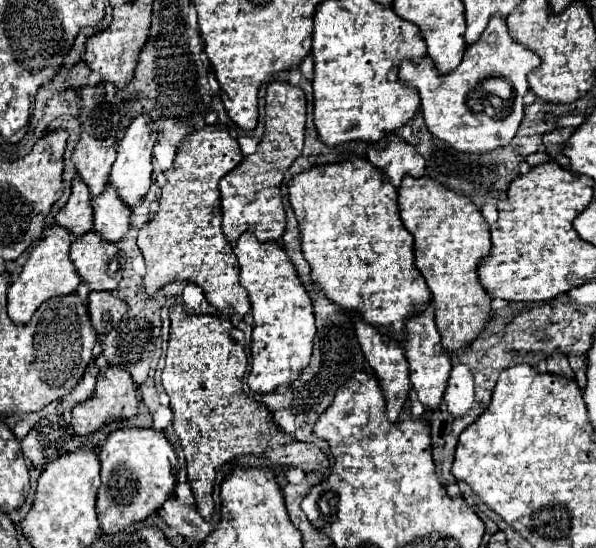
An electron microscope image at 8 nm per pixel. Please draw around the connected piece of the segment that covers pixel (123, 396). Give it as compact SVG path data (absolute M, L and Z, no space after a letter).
M108 366L106 370L102 370L98 374L94 396L90 400L78 404L72 410L72 428L76 434L88 436L108 422L128 420L128 418L136 416L136 412L138 412L138 396L136 396L136 384L132 382L130 374L118 366Z

